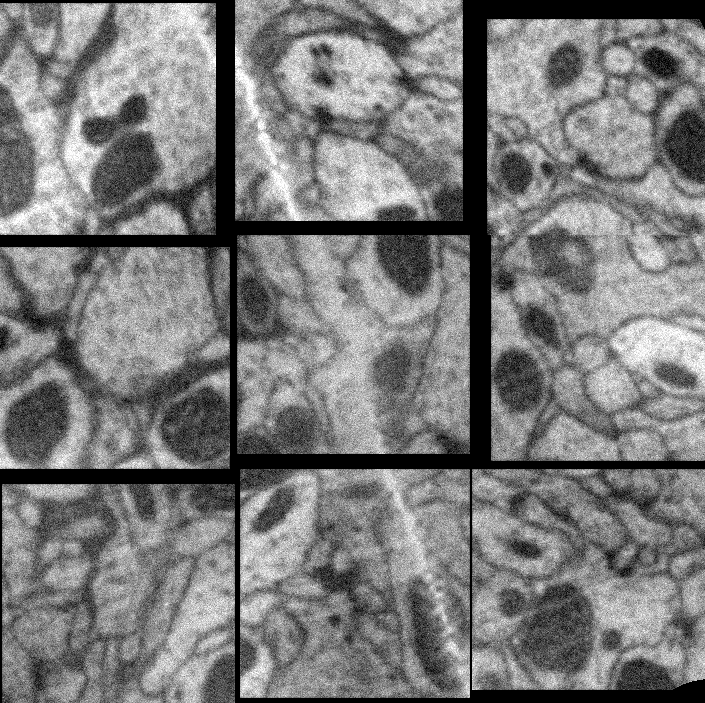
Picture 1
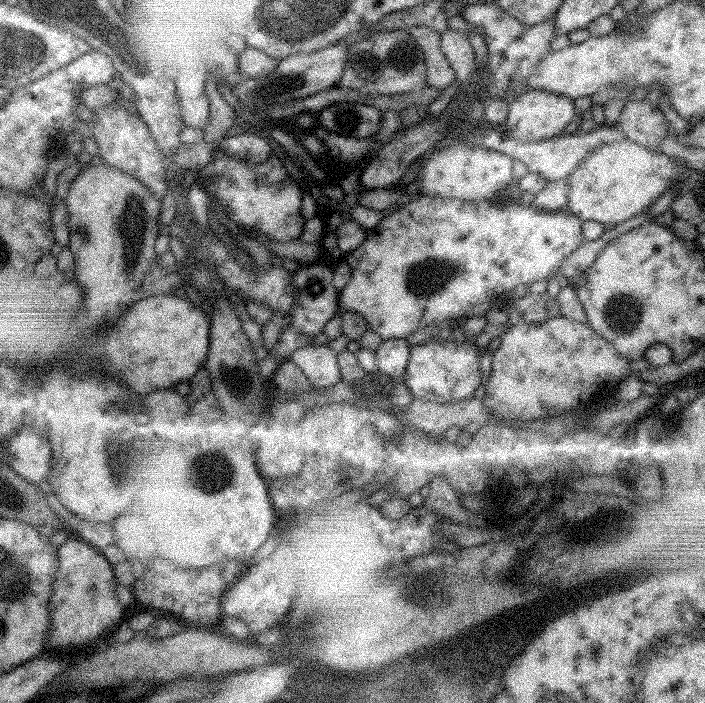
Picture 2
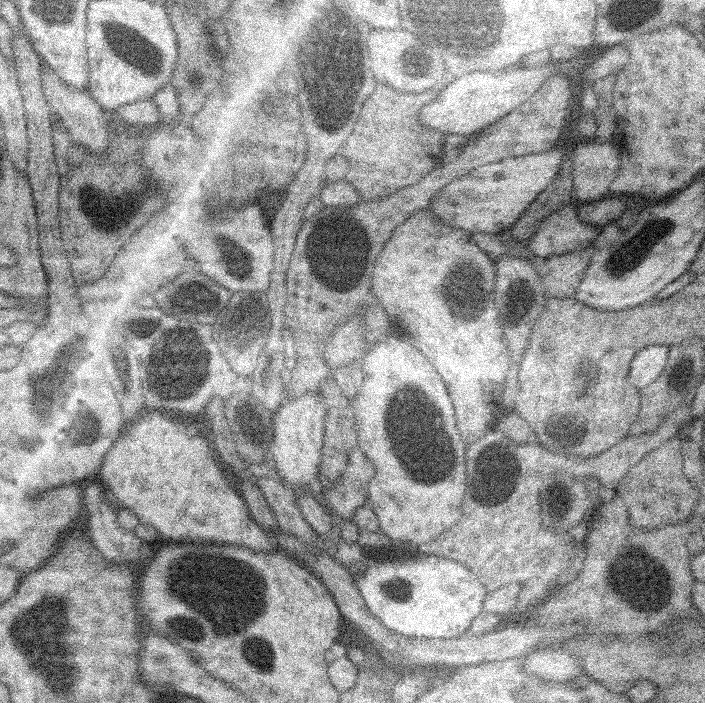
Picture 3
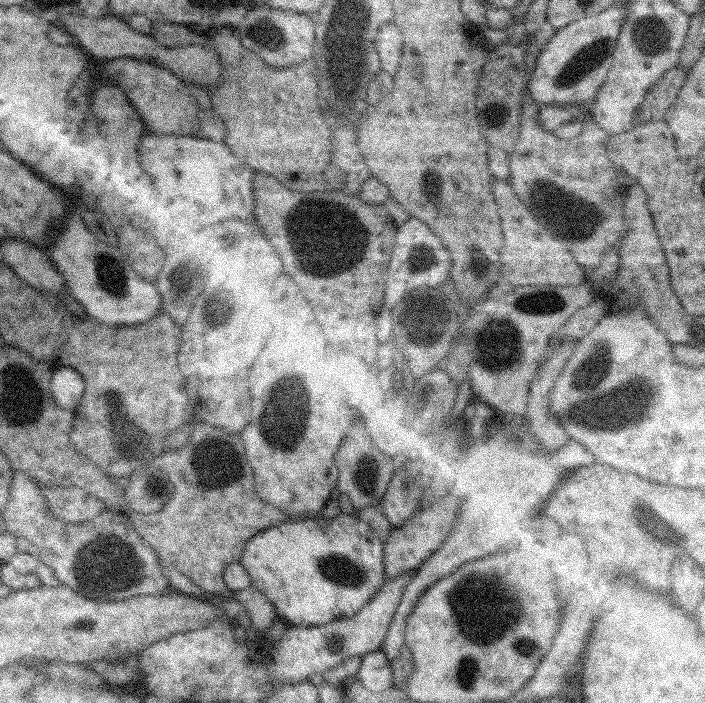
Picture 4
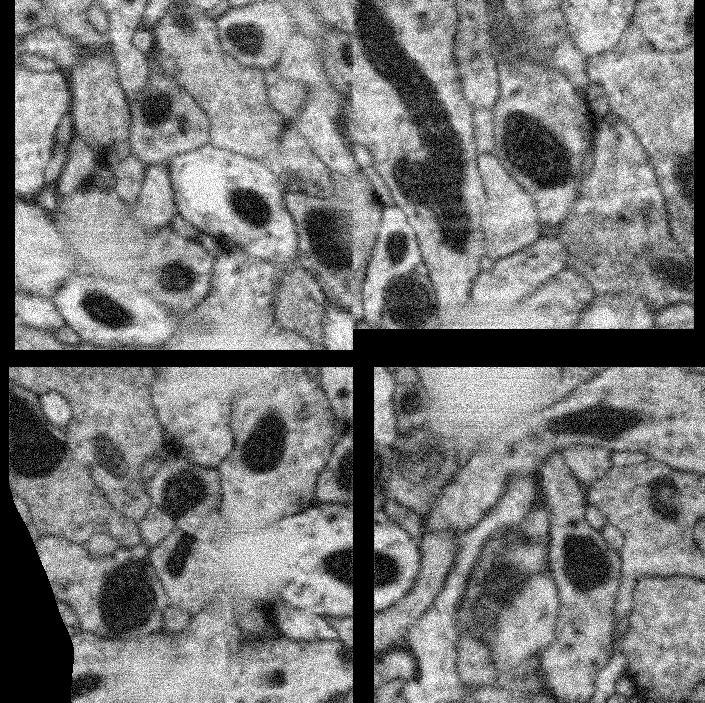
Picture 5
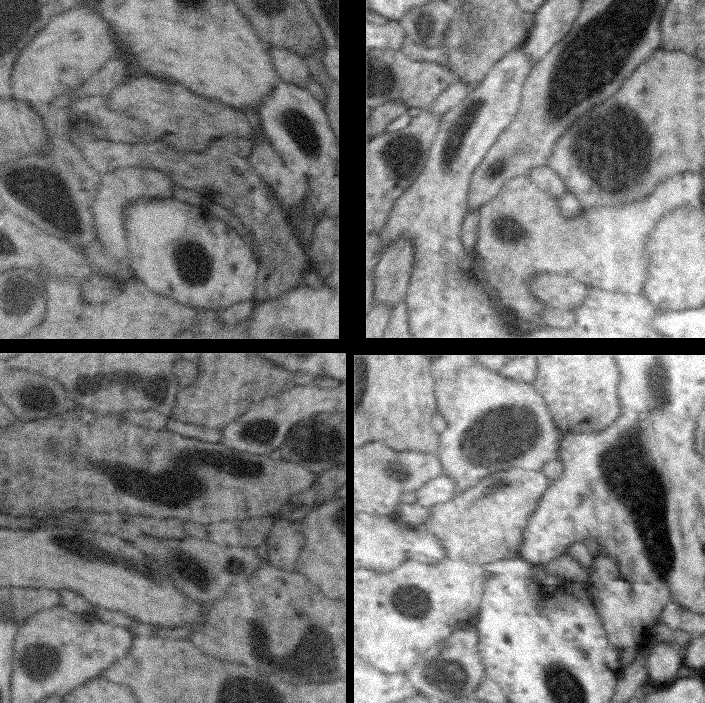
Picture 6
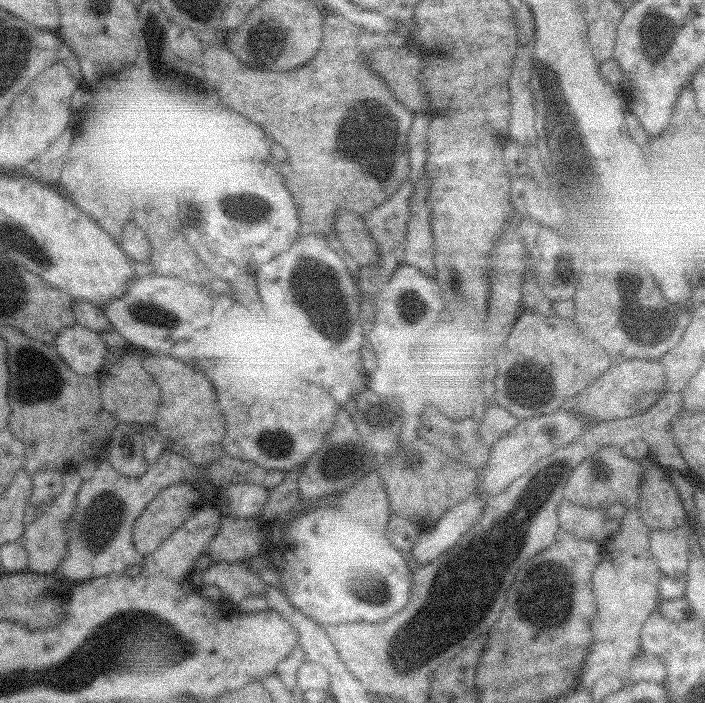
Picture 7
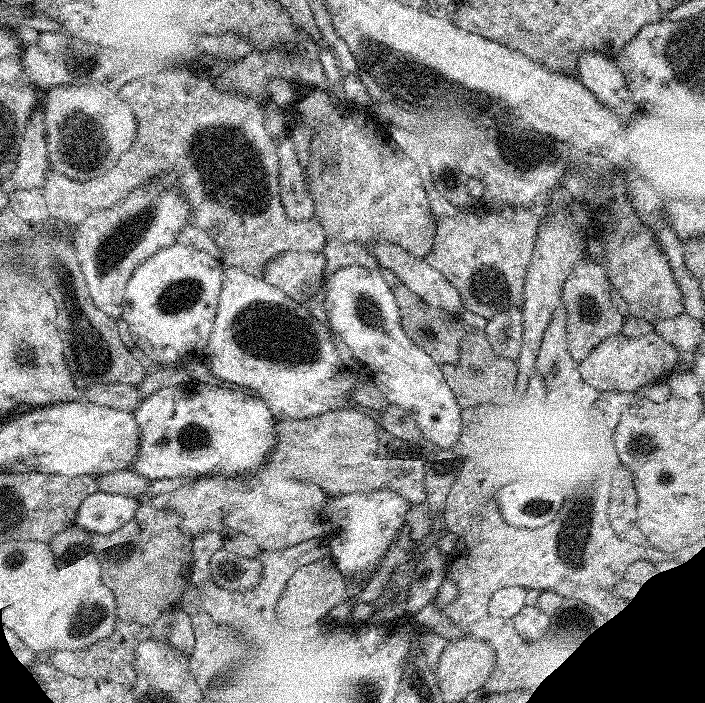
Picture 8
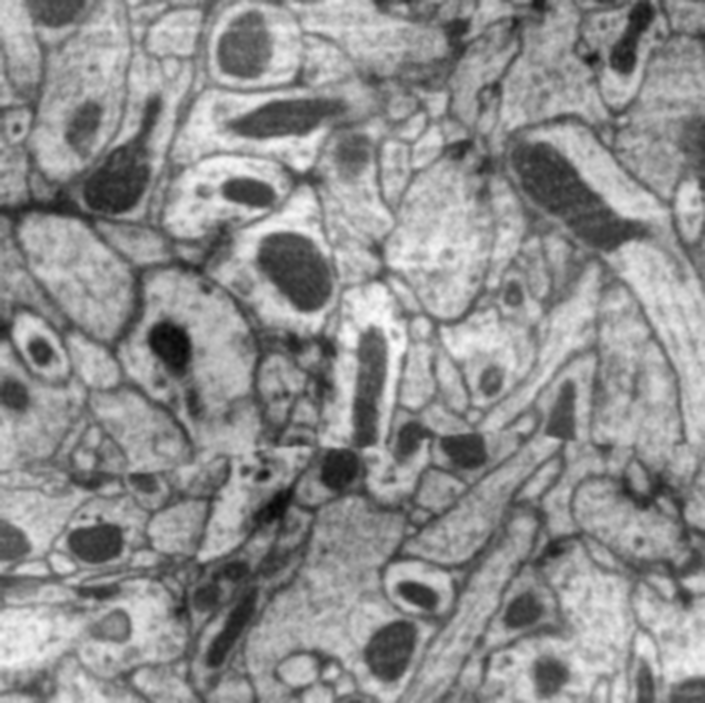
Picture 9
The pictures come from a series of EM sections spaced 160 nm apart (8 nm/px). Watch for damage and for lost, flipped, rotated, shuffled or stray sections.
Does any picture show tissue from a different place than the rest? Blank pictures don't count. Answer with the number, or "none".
2

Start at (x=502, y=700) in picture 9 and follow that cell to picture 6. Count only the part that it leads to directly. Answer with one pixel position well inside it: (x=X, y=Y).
(x=671, y=107)

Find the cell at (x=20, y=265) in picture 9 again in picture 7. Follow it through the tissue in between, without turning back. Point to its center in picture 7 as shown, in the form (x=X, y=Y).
(x=1, y=292)

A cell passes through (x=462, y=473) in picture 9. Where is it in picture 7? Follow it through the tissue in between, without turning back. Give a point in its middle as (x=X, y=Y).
(x=461, y=439)

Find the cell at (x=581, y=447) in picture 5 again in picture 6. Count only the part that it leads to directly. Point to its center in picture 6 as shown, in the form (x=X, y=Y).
(x=617, y=28)

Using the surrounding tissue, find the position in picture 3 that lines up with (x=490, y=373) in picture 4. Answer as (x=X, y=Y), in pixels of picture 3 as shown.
(x=187, y=389)

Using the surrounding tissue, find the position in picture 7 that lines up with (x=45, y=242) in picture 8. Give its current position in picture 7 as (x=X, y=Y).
(x=176, y=85)

